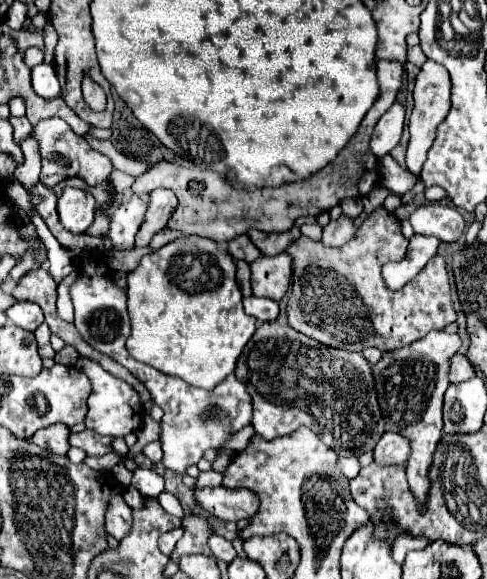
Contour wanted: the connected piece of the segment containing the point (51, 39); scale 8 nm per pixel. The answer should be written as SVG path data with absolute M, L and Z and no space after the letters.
M49 23L45 25L43 37L45 37L45 61L53 63L53 49L55 49L55 45L57 45L57 33L55 33L53 25L49 25Z

